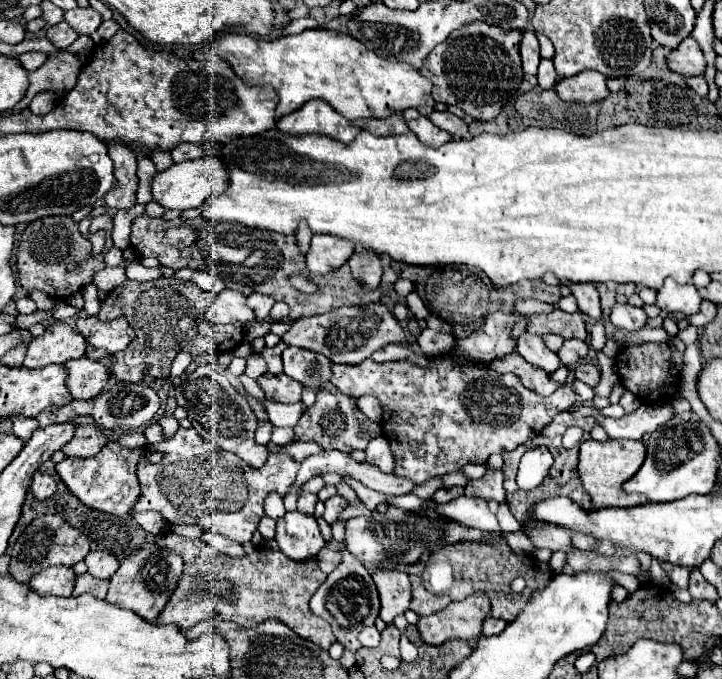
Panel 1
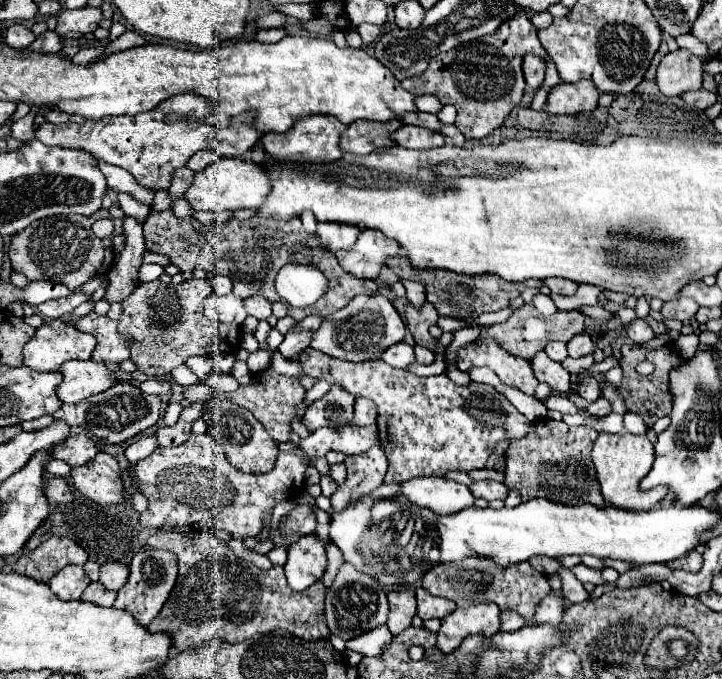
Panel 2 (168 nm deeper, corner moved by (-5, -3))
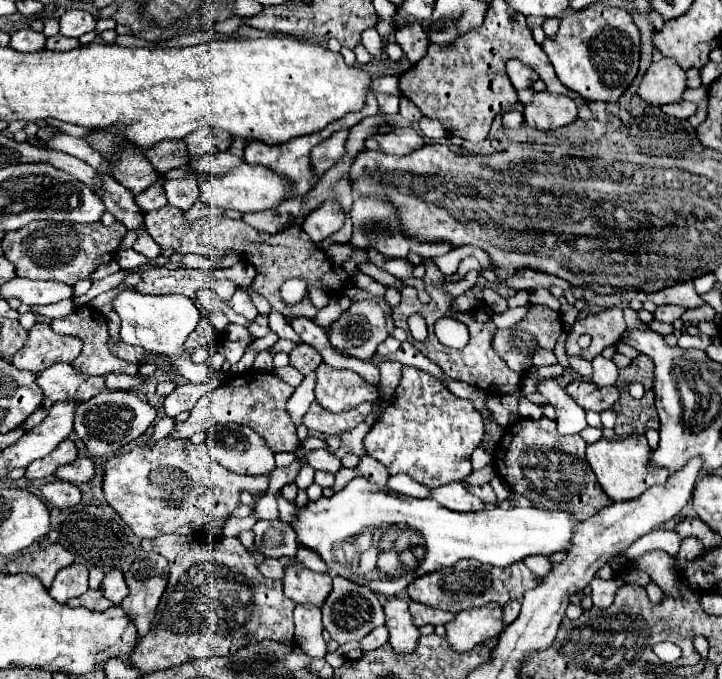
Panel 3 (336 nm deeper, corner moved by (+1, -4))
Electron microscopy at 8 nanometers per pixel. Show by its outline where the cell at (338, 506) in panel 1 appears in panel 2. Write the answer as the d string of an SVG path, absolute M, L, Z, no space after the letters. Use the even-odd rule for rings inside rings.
M377 443L371 451L367 451L367 455L349 455L345 459L345 465L347 479L331 497L333 513L343 511L343 507L359 501L361 497L369 495L371 489L383 483L387 472L387 457L380 443Z

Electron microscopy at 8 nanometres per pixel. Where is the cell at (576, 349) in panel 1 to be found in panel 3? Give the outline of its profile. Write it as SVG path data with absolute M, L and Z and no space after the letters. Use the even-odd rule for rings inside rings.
M609 308L609 310L601 310L597 314L589 314L573 324L571 334L565 342L565 350L567 350L567 354L575 354L585 360L593 360L607 346L617 344L621 340L621 336L625 334L625 330L627 330L627 324L623 320L621 308ZM581 334L591 336L591 346L585 350L581 350L577 346L577 338Z

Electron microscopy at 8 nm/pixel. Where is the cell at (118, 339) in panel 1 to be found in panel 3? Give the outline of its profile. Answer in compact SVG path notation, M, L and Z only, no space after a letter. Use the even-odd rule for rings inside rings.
M77 306L69 316L55 318L53 320L53 330L61 332L61 334L79 336L85 342L85 354L79 354L71 362L71 366L89 374L89 376L105 376L107 372L125 372L125 374L137 374L139 372L139 364L121 360L121 358L117 358L109 352L109 348L107 348L107 318L91 306Z

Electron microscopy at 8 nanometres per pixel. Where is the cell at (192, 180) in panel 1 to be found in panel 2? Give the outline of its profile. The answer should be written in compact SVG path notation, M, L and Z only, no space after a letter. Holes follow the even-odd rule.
M221 157L207 169L195 171L193 183L183 197L195 211L235 211L259 207L269 191L269 177L255 161L249 157Z

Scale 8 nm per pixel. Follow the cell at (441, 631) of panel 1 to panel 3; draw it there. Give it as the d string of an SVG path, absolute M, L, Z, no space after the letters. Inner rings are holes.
M487 604L483 608L471 608L463 610L445 624L447 630L447 642L455 652L467 652L475 648L477 644L497 638L499 632L503 630L503 620L501 620L503 608L499 604Z

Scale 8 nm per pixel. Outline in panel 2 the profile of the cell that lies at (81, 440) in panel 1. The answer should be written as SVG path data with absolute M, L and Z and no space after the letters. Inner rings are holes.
M69 435L63 443L59 443L55 447L53 457L69 463L71 467L79 467L79 465L85 465L85 463L93 461L97 453L99 453L99 449L97 449L97 445L93 443L91 437L87 437L87 435Z

